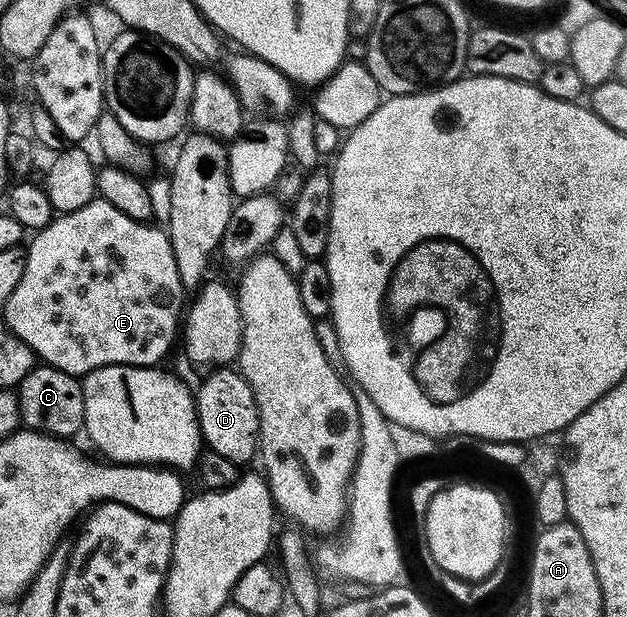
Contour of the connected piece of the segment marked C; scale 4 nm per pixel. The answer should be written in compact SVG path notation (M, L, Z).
M37 364L20 380L16 398L20 404L20 419L27 428L51 437L72 439L84 427L86 399L81 378L53 365Z

